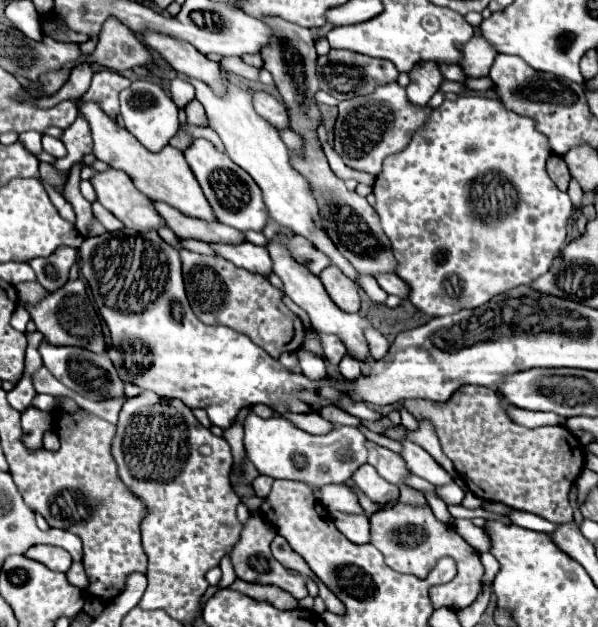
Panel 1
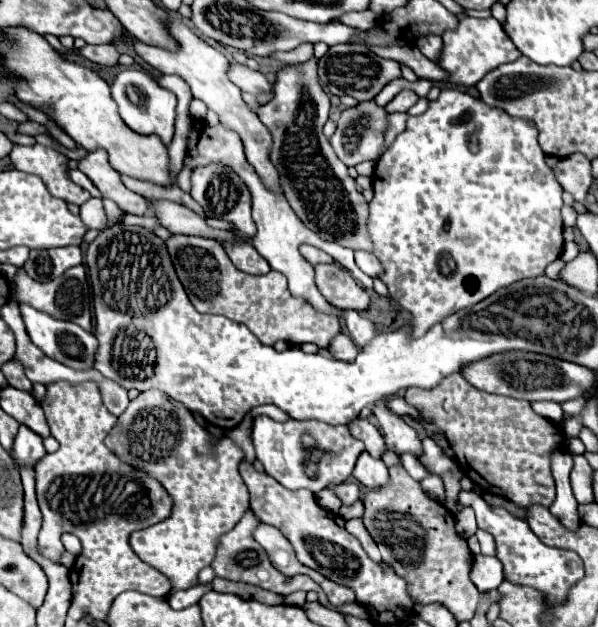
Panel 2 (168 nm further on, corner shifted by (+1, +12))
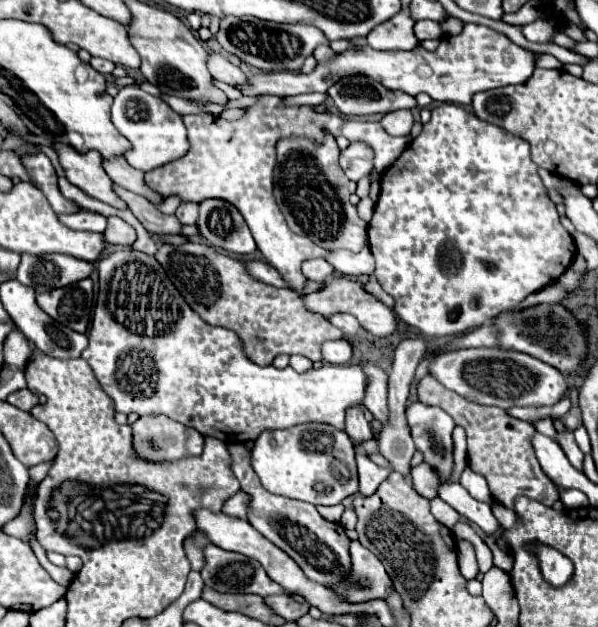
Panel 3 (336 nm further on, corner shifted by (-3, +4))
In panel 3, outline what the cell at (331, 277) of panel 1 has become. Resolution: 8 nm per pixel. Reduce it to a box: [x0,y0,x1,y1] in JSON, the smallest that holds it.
[304,278,396,338]

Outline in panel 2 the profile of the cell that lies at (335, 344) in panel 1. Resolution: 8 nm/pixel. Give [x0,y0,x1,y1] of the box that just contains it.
[166,236,340,348]

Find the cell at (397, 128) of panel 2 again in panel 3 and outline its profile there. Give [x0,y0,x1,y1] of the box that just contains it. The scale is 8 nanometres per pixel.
[144,96,412,290]

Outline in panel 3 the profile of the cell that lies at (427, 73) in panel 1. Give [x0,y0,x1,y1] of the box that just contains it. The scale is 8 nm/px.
[380,110,414,136]

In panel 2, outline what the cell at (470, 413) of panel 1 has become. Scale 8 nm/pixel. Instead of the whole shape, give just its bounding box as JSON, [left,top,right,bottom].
[404,374,564,508]

